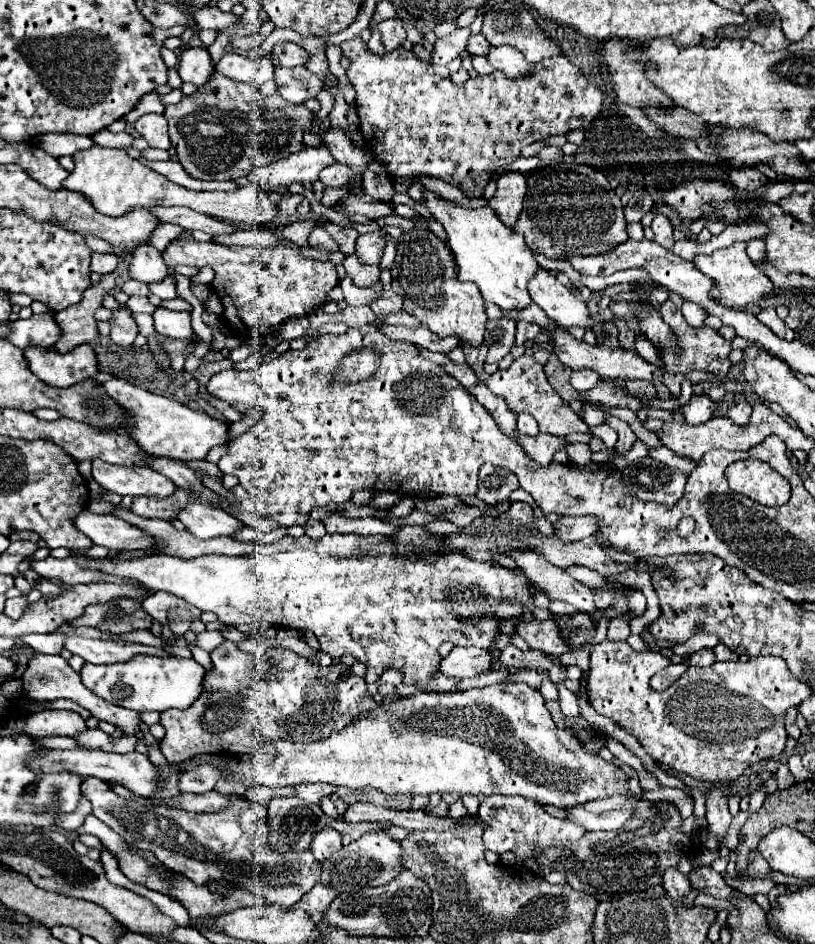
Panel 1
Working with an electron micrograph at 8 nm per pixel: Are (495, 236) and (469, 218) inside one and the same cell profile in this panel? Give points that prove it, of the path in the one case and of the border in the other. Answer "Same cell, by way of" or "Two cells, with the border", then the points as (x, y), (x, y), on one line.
Same cell, by way of (481, 230)

